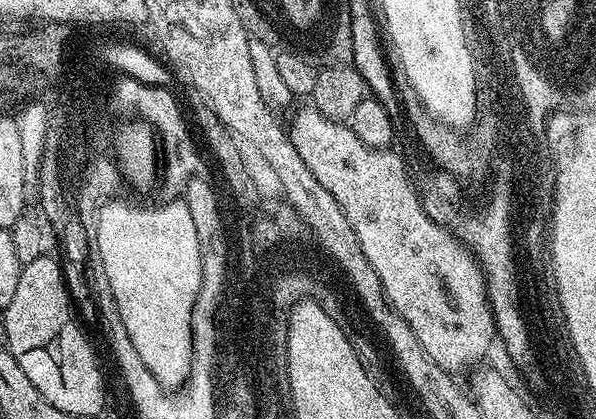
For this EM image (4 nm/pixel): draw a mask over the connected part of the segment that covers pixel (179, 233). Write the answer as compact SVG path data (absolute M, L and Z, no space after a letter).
M182 199L157 204L130 204L127 200L111 200L104 206L99 214L99 225L93 228L93 248L97 258L105 266L105 278L107 286L113 290L113 298L117 302L117 310L120 312L121 322L125 322L125 330L128 338L133 342L133 350L141 354L141 362L157 378L157 382L164 389L179 390L187 383L191 366L191 315L194 303L197 302L197 294L202 284L201 246L197 242L197 229L193 226L193 217L189 214L189 206Z

